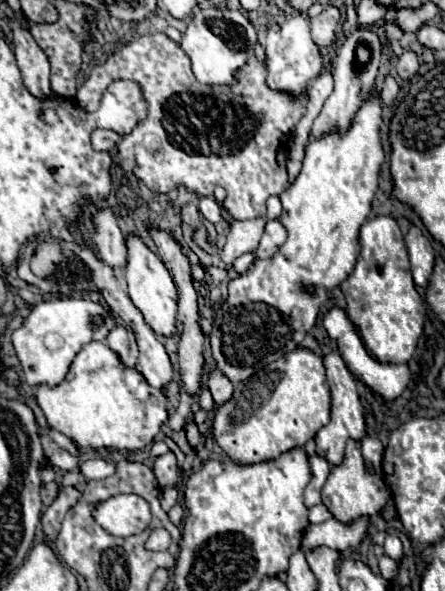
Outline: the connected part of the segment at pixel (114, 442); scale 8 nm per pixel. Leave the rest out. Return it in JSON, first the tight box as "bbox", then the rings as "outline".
{"bbox":[33,342,167,450],"outline":[[[103,342],[87,344],[75,356],[61,384],[39,384],[33,392],[47,424],[81,448],[139,450],[153,442],[167,420],[167,398],[163,392],[147,386],[137,370],[125,368]]]}

